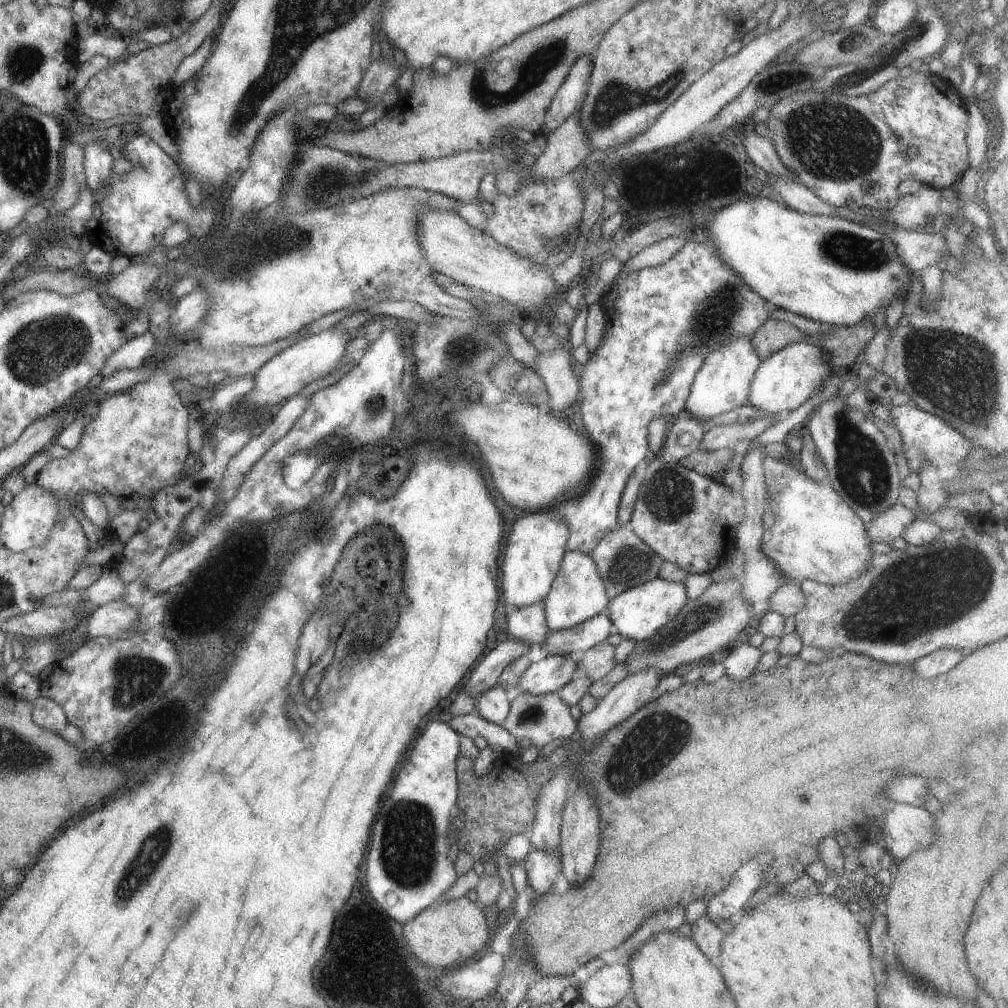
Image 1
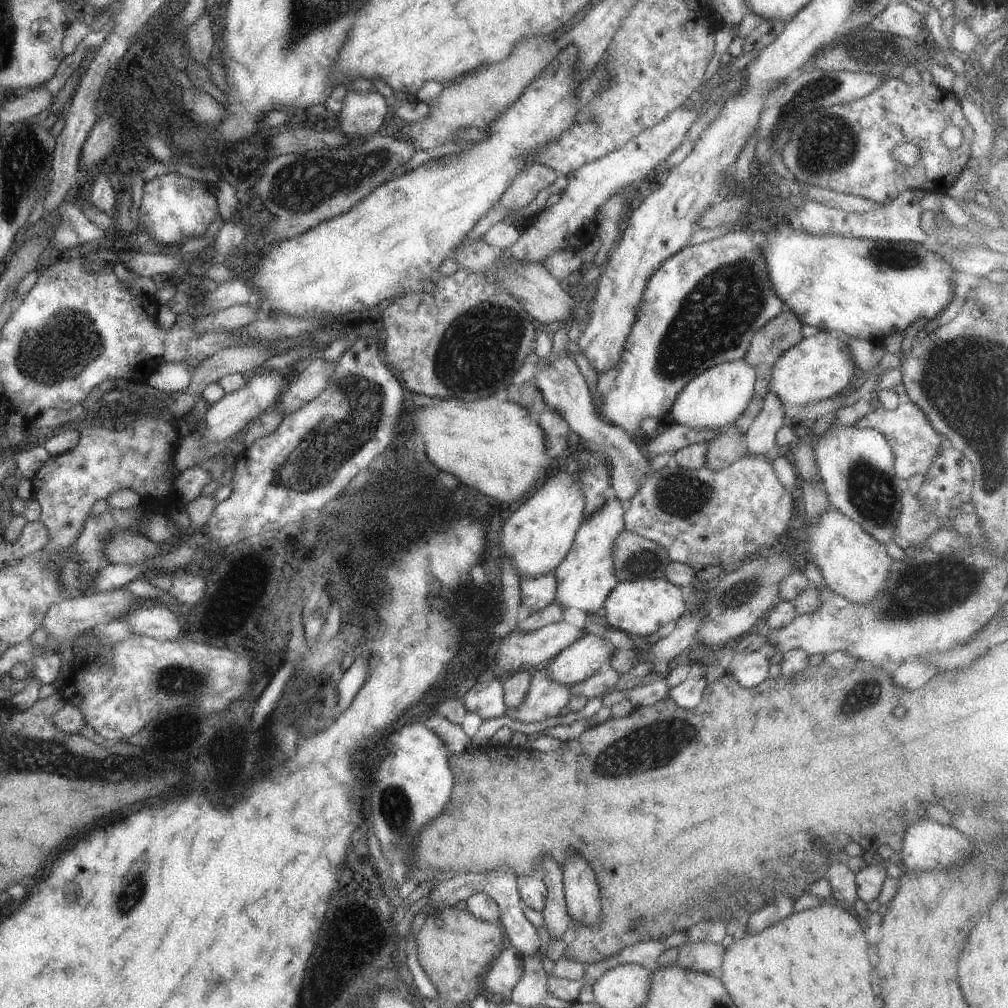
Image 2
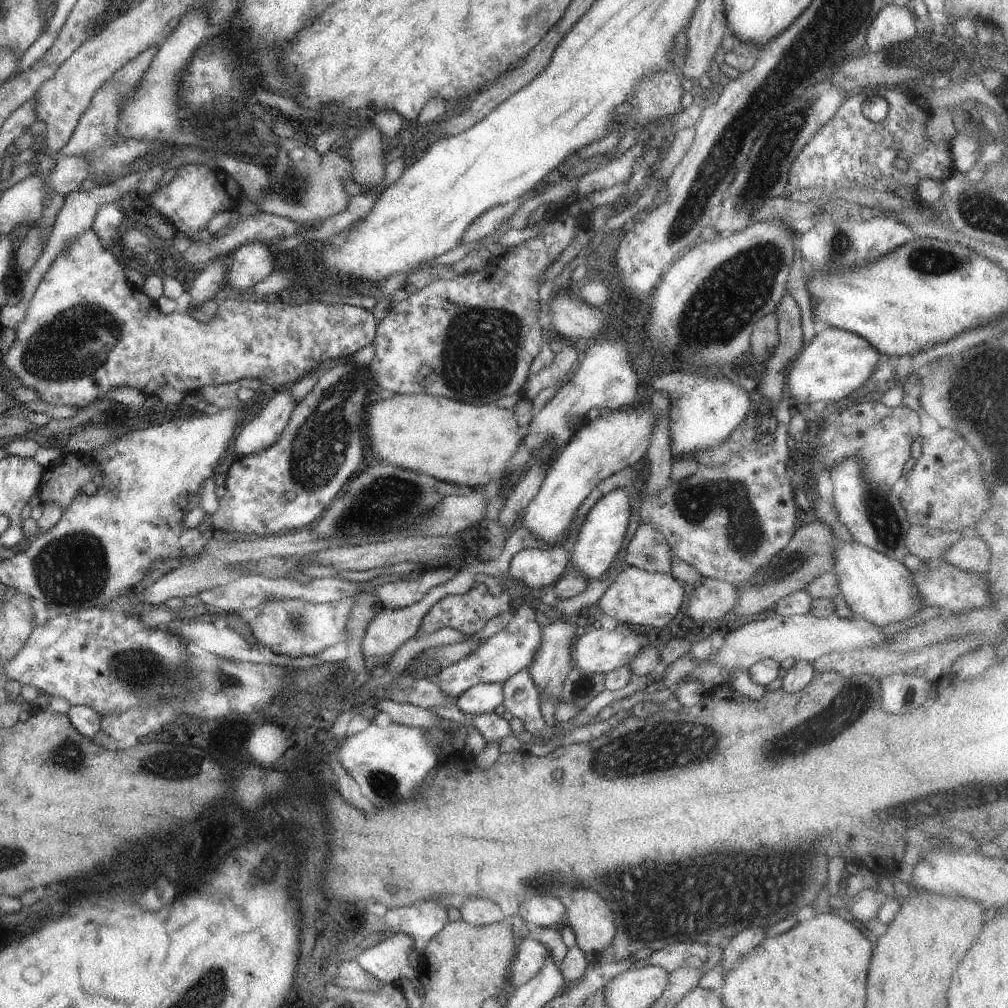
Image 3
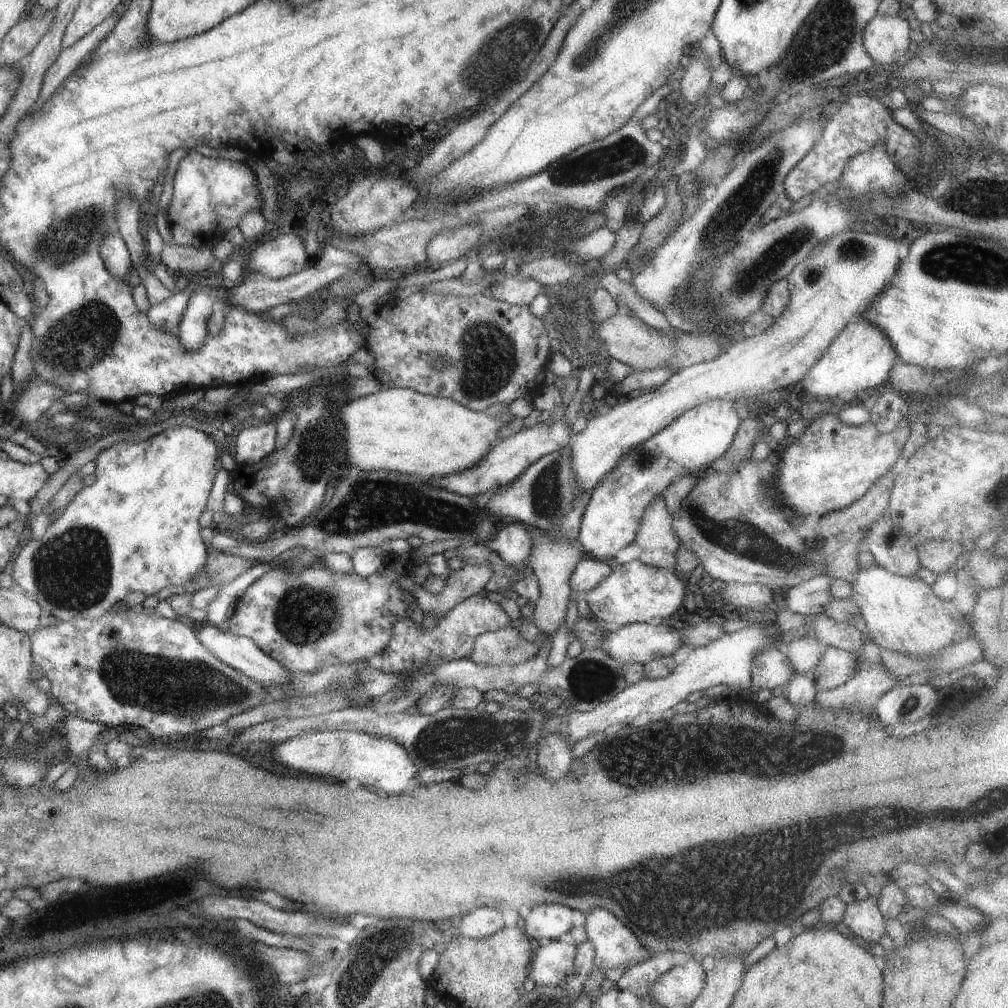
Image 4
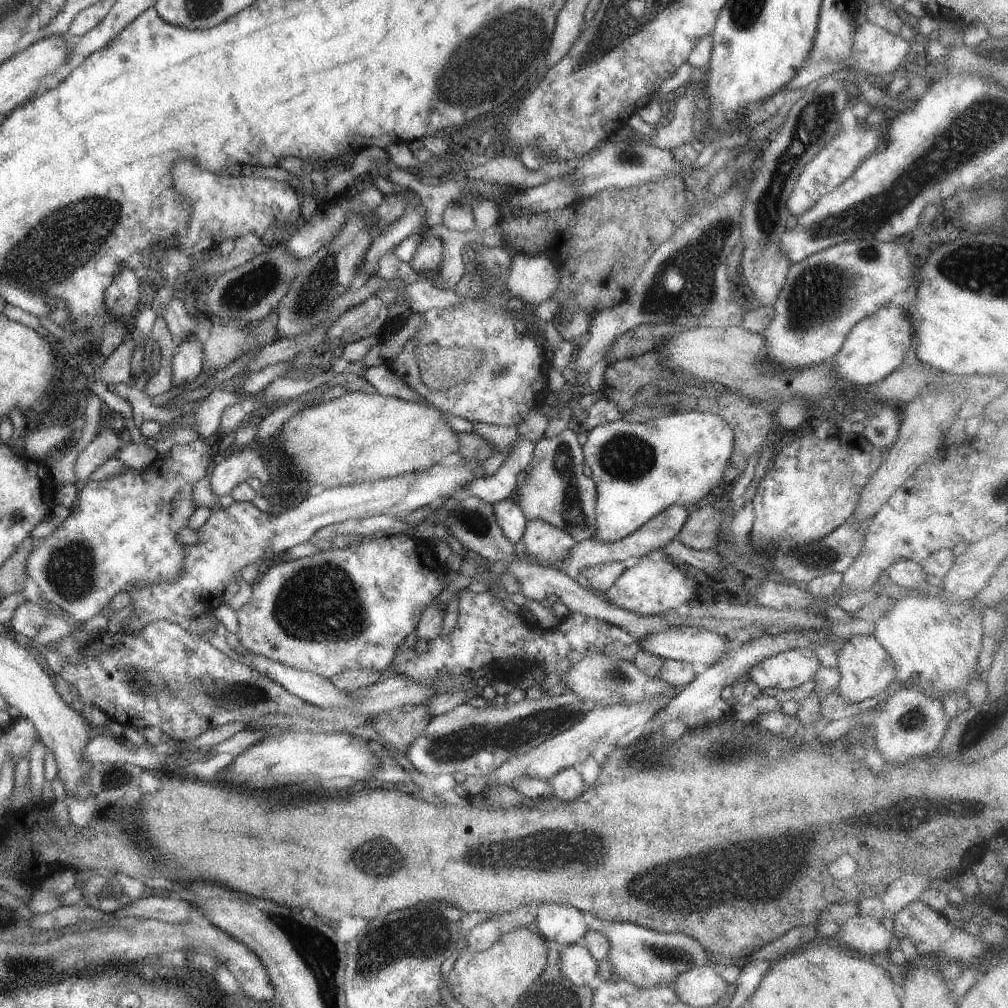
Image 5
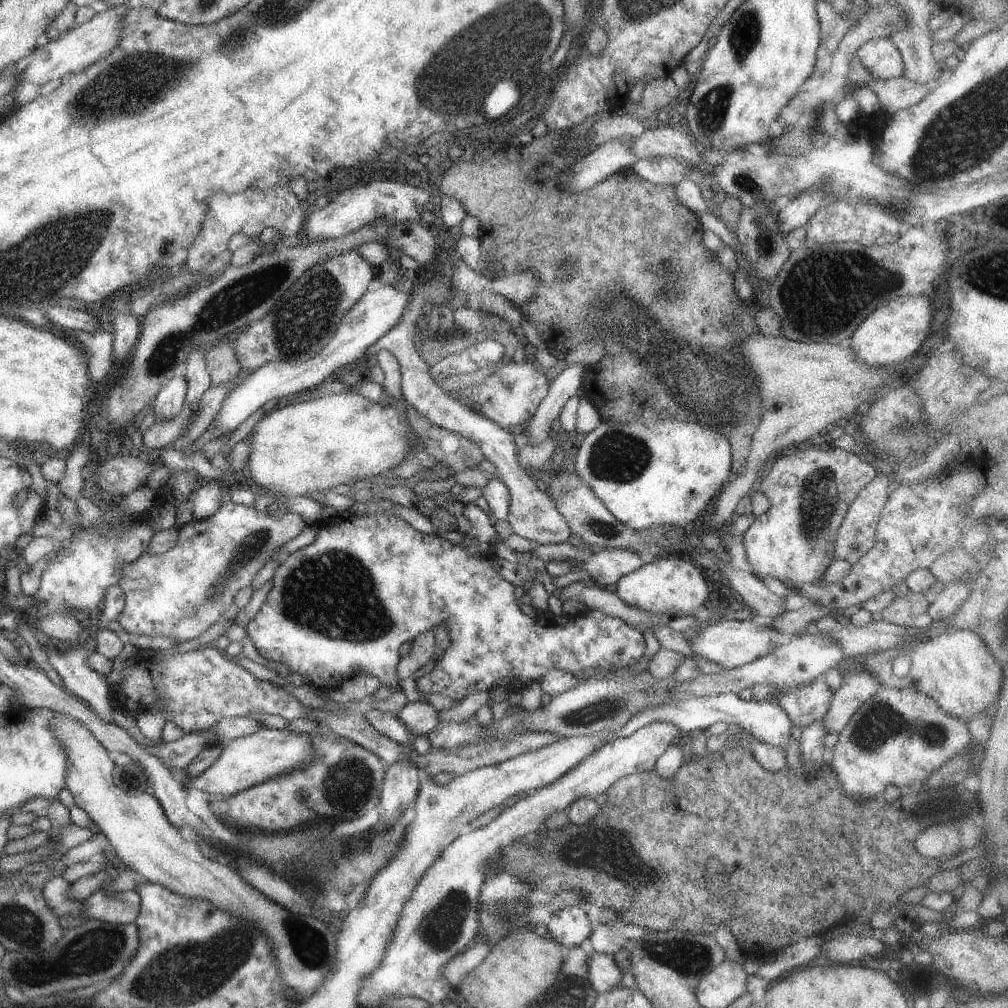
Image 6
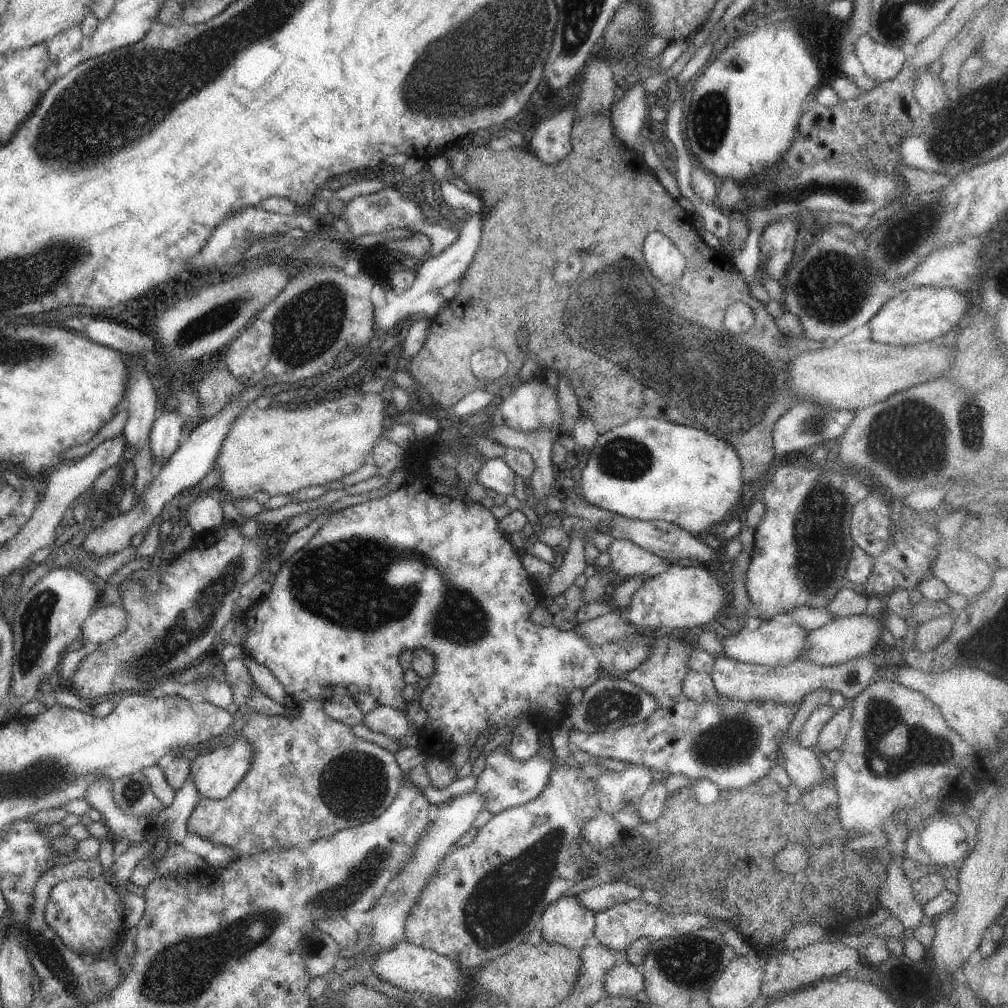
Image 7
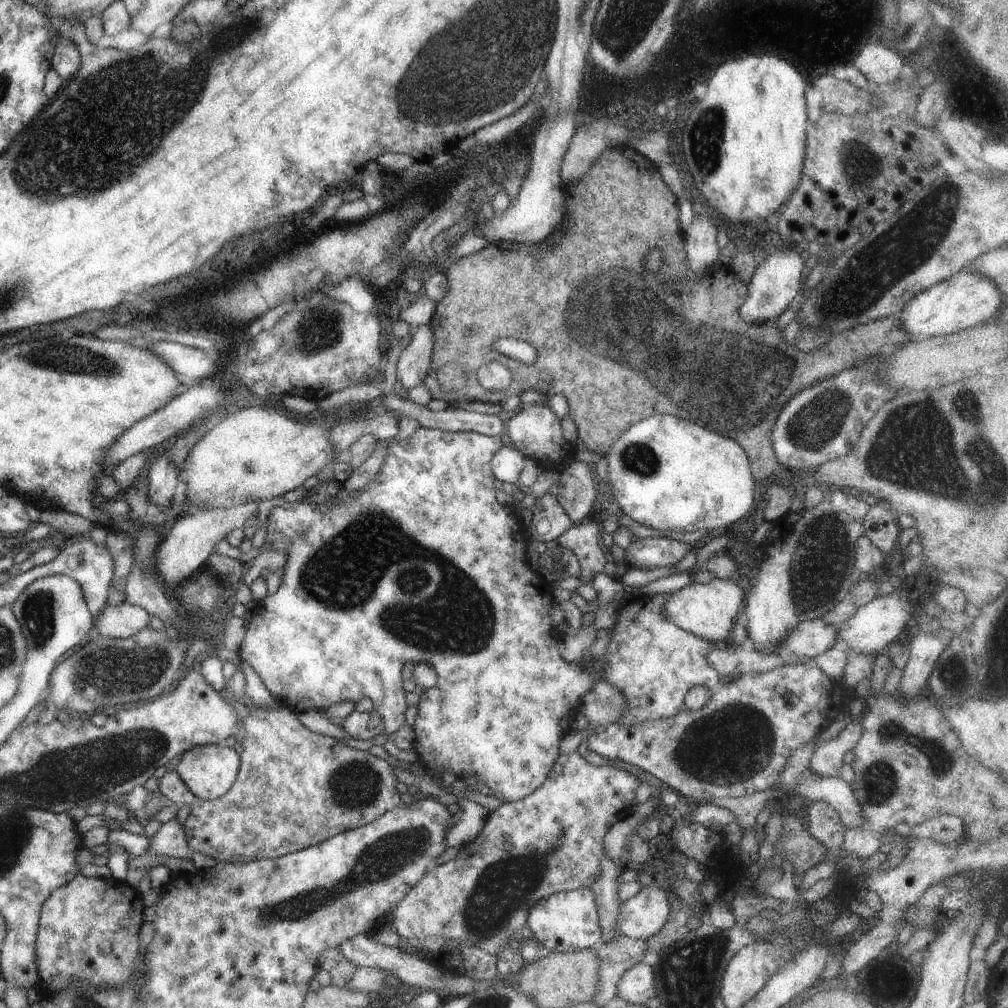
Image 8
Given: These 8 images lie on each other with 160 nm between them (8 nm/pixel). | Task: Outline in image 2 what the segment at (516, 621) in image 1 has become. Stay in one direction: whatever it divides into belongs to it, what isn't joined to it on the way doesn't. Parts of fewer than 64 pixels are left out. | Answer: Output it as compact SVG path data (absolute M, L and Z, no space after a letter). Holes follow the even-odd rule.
M547 572L539 578L519 580L520 603L530 607L530 613L544 608L554 601L555 578L553 572Z

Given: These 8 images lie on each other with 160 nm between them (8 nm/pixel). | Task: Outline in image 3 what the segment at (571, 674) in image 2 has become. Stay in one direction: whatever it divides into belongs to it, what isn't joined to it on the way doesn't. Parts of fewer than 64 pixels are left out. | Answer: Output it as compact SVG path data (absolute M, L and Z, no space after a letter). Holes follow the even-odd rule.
M627 625L617 626L614 630L602 628L593 629L588 627L580 631L573 644L571 644L569 666L577 668L577 670L585 676L593 673L605 674L620 666L629 664L645 644L645 632L632 631Z

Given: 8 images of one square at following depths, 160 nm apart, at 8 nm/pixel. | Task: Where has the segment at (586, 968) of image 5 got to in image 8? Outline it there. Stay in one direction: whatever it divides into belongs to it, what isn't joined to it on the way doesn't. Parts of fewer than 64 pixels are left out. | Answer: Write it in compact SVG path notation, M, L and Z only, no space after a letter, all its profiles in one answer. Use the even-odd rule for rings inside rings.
M649 959L626 970L616 986L616 994L634 1005L644 1005L649 998L655 997L655 993L654 972Z

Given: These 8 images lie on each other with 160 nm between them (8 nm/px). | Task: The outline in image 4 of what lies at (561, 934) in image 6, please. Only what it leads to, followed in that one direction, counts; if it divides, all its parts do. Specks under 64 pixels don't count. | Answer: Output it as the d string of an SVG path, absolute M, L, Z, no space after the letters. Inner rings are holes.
M543 903L531 908L523 920L528 938L538 942L555 940L575 926L575 910L559 903Z

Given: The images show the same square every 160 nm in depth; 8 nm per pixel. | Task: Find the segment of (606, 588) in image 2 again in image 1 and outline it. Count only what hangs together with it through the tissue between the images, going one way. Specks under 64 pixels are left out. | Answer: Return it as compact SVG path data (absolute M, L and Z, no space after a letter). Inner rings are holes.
M571 550L571 552L564 554L551 587L543 599L545 626L553 634L557 630L569 630L606 608L607 599L603 581L593 560L591 560L591 556Z

